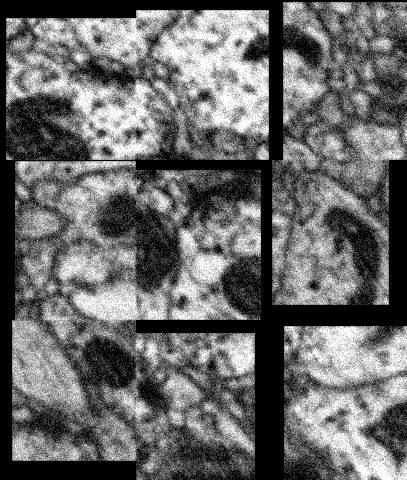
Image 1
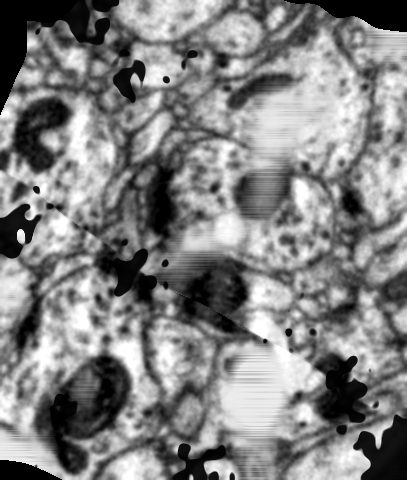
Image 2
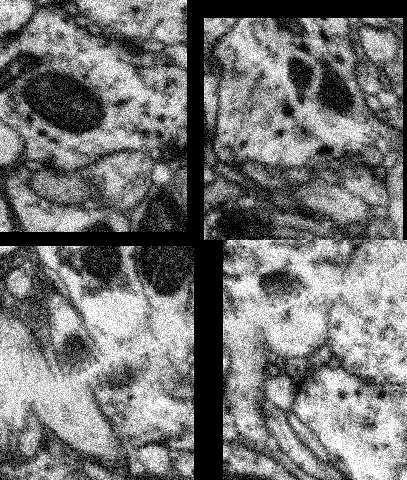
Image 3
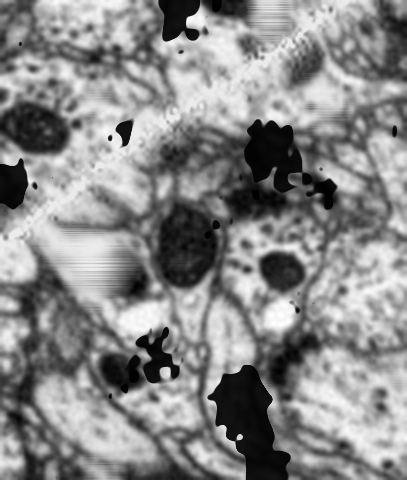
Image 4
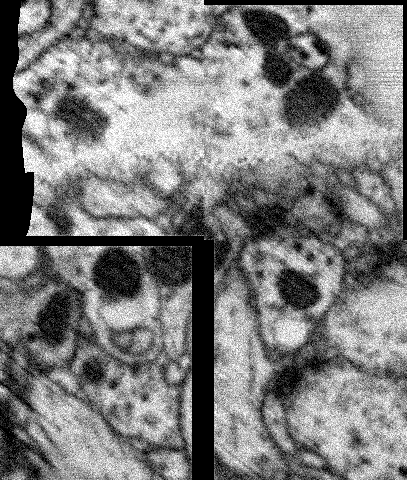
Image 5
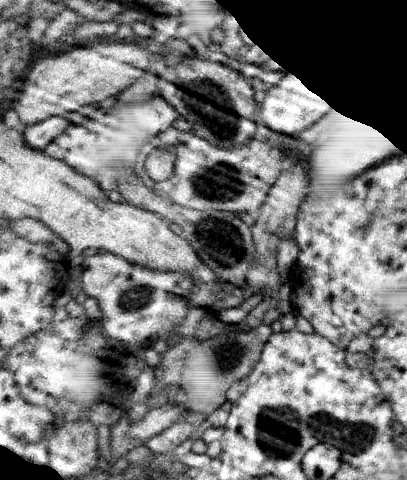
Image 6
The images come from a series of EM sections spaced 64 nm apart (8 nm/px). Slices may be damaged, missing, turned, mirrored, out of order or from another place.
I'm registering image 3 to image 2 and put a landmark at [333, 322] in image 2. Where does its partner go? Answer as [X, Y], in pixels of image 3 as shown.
[173, 373]

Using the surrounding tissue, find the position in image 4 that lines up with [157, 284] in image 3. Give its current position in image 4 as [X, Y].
[181, 279]

